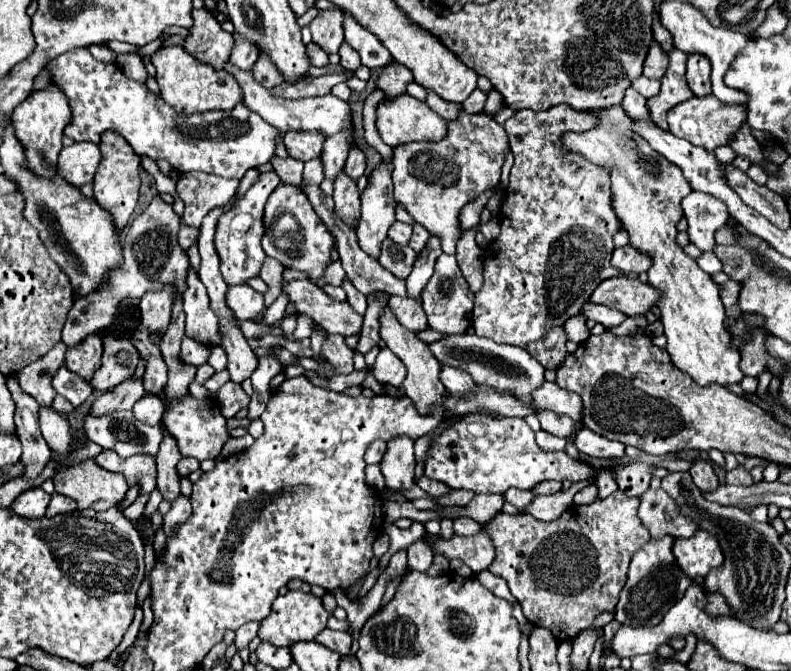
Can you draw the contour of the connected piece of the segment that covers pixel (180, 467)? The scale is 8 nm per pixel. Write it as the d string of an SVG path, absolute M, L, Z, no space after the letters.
M183 457L179 463L177 463L177 471L179 475L189 475L193 471L197 471L201 467L199 461L193 461L193 457Z

